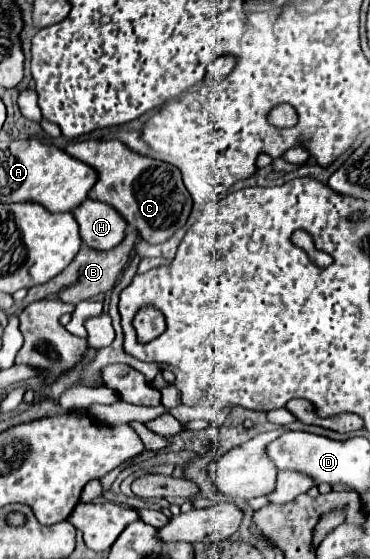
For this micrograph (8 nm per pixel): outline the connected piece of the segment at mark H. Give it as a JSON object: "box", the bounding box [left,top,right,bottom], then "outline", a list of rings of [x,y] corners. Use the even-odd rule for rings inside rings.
{"box":[73,199,127,251],"outline":[[[85,199],[73,211],[73,217],[79,223],[81,241],[91,249],[99,251],[113,249],[125,237],[127,229],[125,219],[111,205],[105,205],[101,201]]]}

